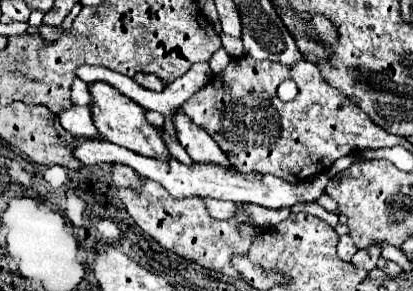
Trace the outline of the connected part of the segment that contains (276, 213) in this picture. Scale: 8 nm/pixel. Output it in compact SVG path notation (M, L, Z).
M250 203L246 206L246 212L256 220L258 226L266 226L266 228L270 228L270 226L274 226L274 224L278 224L278 222L282 222L282 220L286 220L290 216L288 208L266 210L262 206L254 206L254 204Z

